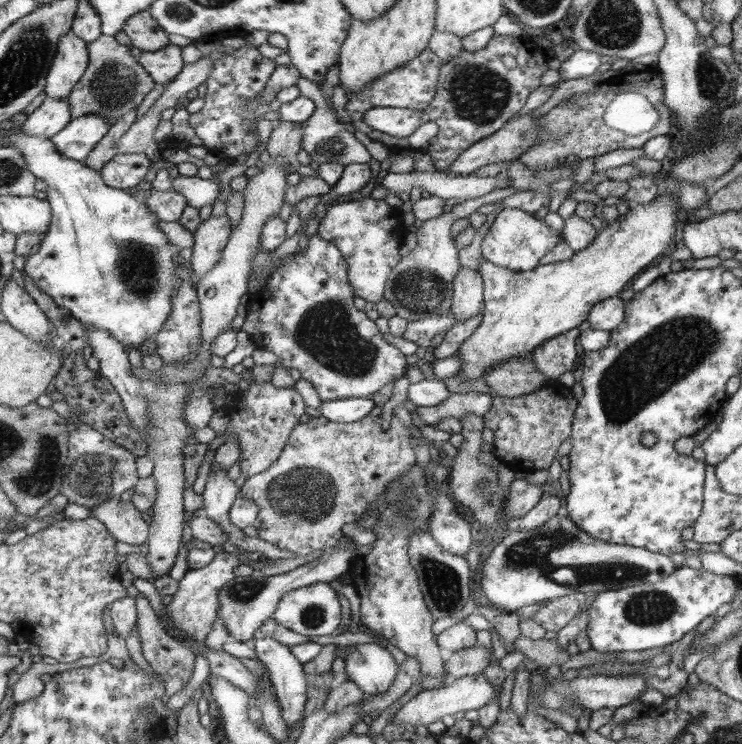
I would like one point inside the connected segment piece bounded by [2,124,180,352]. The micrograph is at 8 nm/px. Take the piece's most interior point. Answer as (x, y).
(105, 259)

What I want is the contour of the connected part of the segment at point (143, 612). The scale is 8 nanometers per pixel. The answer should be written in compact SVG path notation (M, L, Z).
M135 593L135 595L138 596L134 599L137 607L136 628L138 629L138 636L142 639L143 656L155 674L164 678L166 696L172 696L180 692L190 682L197 655L192 652L192 649L179 643L165 631L159 616L152 610L152 606L148 604L144 594Z

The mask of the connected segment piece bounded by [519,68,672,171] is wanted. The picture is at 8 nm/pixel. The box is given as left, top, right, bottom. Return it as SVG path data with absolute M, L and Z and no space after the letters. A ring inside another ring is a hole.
M647 68L643 71L625 71L608 80L600 82L595 90L578 93L570 100L565 100L540 118L538 129L539 142L521 154L519 161L532 170L554 169L556 165L564 165L565 158L569 154L580 157L582 160L592 156L600 156L610 151L621 148L643 148L647 140L656 136L668 135L672 128L670 122L672 114L670 108L665 105L665 84L662 83L662 75L656 68ZM622 92L638 92L646 96L654 109L660 114L660 120L654 124L654 130L640 134L640 136L626 136L624 132L612 130L604 124L602 116L608 108L608 104L614 100L614 96Z

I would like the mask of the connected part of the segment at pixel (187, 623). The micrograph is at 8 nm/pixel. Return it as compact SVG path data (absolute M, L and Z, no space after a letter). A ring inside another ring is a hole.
M242 550L243 554L234 555L227 552L216 554L216 557L204 568L189 570L182 580L172 602L166 606L166 613L171 622L185 634L191 636L197 642L204 642L208 633L213 629L214 621L220 618L221 596L217 593L224 588L228 582L234 580L234 568L246 564L250 559L260 558L258 555L252 555ZM249 554L249 559L248 559Z

